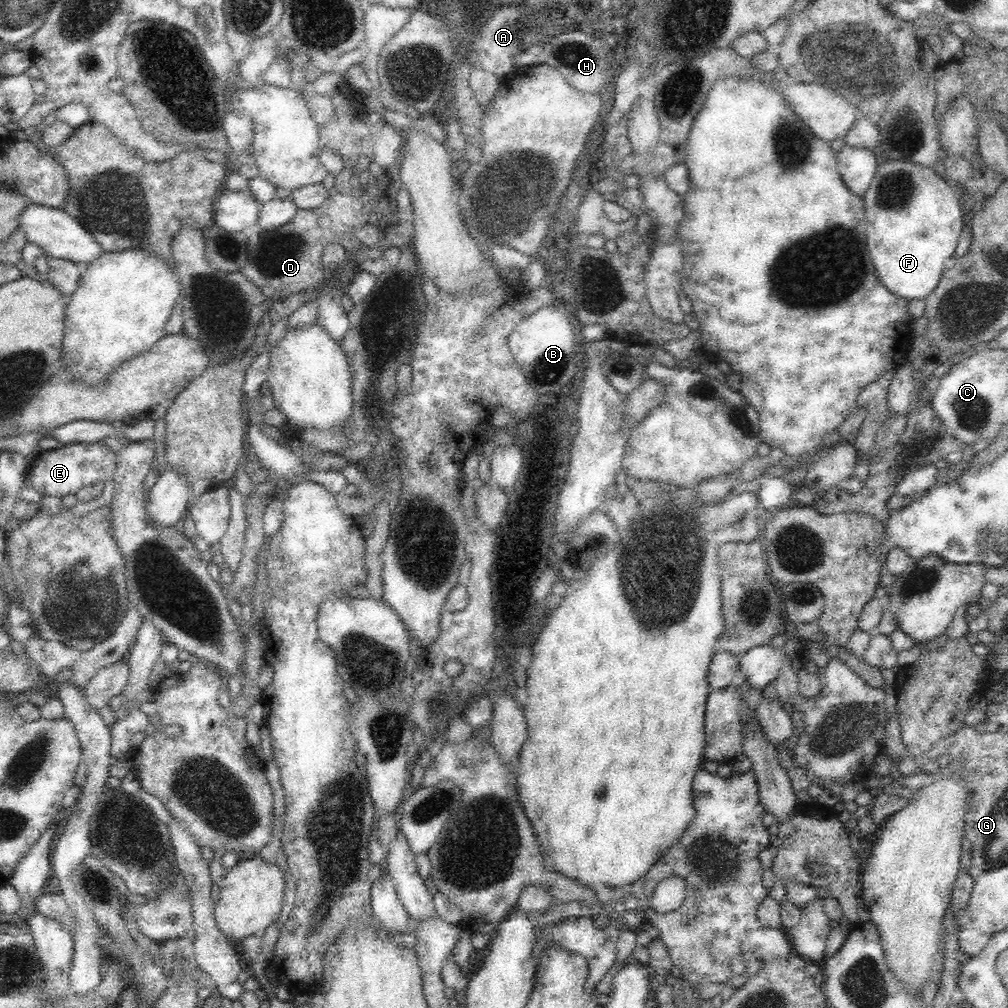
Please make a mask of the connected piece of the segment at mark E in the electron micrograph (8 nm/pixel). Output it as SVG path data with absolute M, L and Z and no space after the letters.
M102 442L66 444L56 450L44 448L38 453L29 464L25 479L42 496L48 494L61 498L66 494L76 494L79 488L94 482L111 480L115 466L115 452Z

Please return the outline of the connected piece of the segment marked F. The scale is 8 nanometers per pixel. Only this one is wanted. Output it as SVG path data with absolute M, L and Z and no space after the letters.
M898 160L878 164L876 176L863 197L865 218L868 222L868 250L880 283L898 299L907 302L924 299L938 287L945 271L944 262L954 254L960 233L966 225L967 217L961 210L962 201L958 201L957 196L958 194L946 184L946 180L932 168Z

